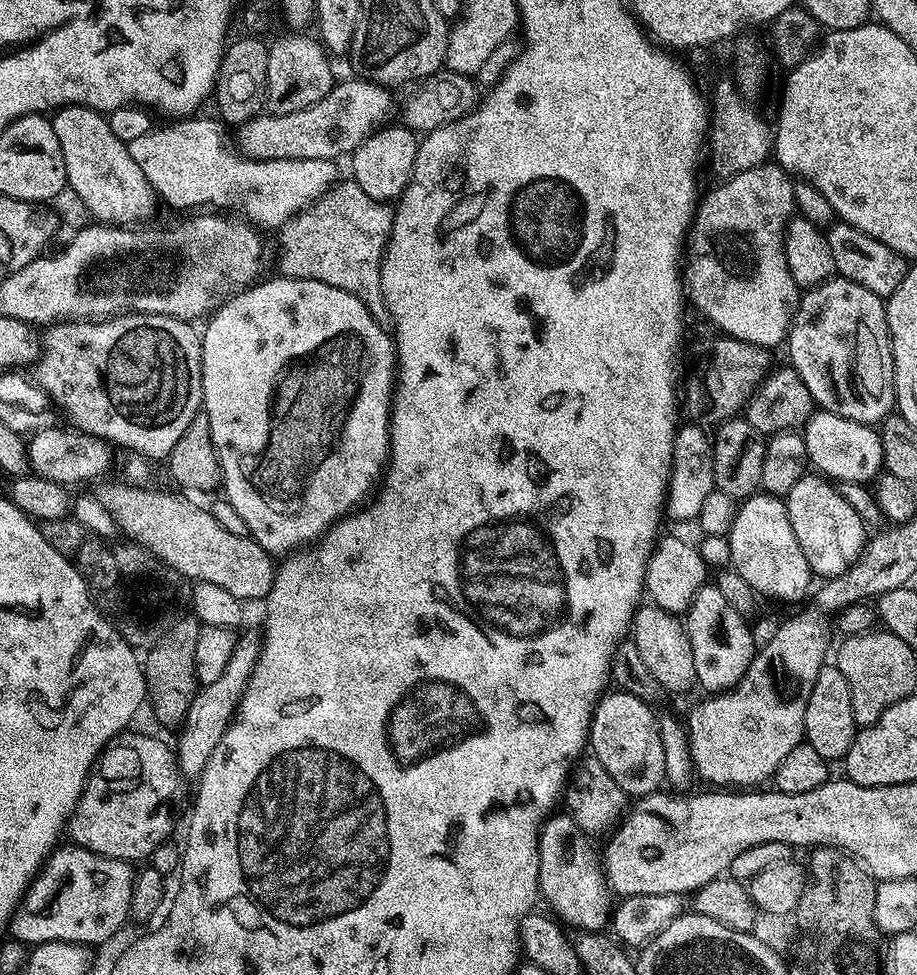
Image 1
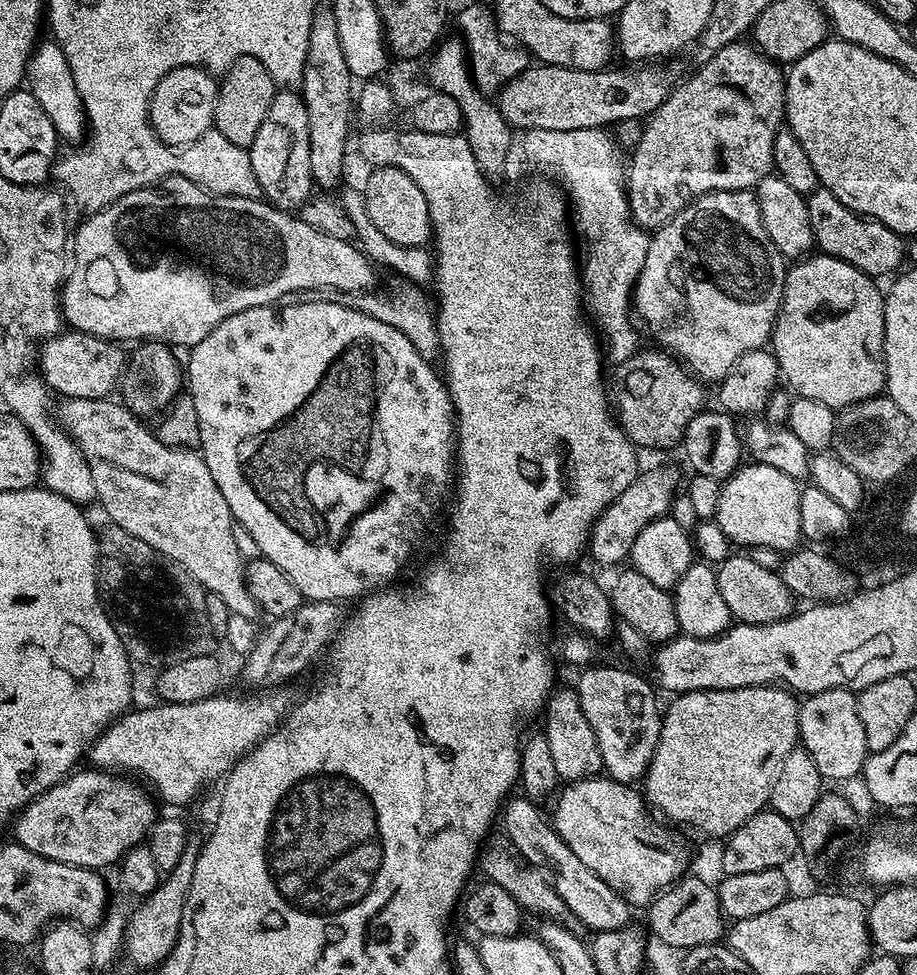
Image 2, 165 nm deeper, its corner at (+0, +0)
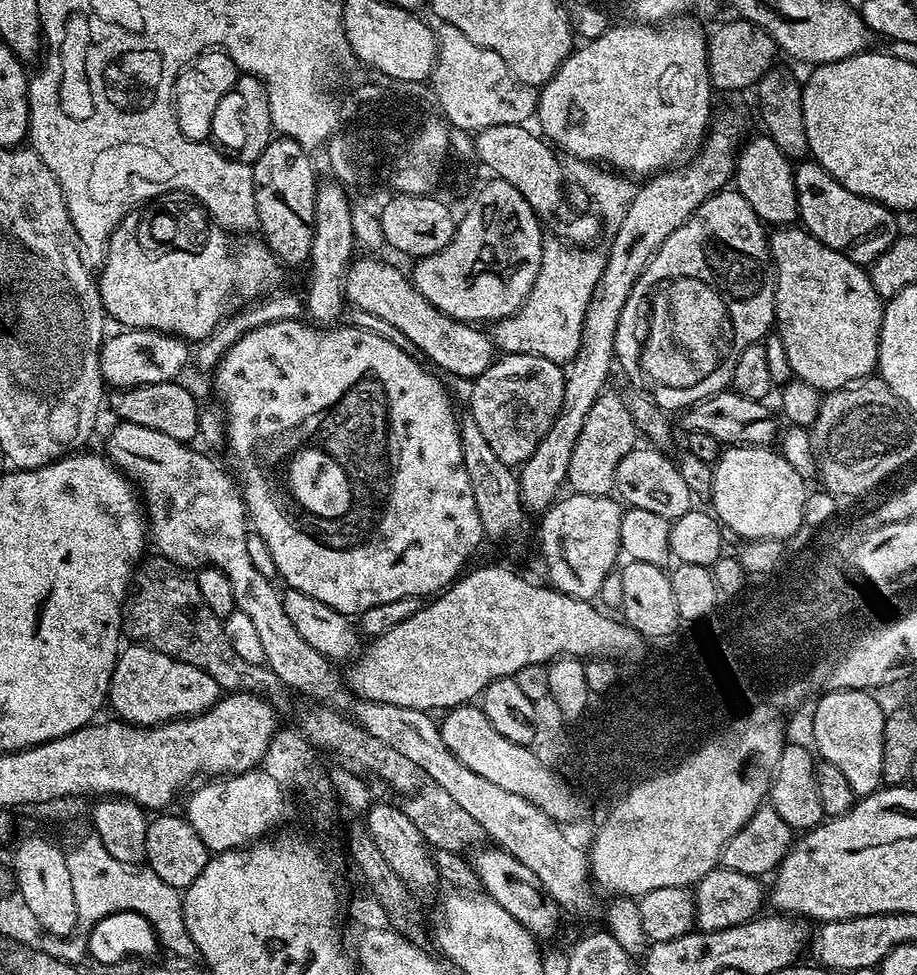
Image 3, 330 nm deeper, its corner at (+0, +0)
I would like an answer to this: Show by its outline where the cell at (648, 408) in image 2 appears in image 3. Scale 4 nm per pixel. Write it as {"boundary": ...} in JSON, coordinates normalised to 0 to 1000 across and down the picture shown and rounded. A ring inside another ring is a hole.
{"boundary":[[[675,401],[655,402],[648,416],[643,416],[643,425],[639,425],[639,433],[635,433],[630,453],[626,453],[626,466],[622,466],[618,495],[623,504],[649,509],[664,508],[670,496],[666,491],[659,492],[659,484],[671,485],[674,474],[678,474],[678,470],[689,464],[695,454],[694,449],[696,450],[696,442],[688,429],[688,421],[679,415]]]}

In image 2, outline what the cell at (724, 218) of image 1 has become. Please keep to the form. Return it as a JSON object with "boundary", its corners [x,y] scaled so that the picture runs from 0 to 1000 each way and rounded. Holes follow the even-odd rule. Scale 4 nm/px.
{"boundary":[[[820,195],[809,197],[771,197],[762,205],[756,205],[750,212],[745,213],[735,225],[714,235],[708,248],[708,261],[704,262],[704,271],[700,275],[698,287],[695,289],[691,301],[691,320],[700,331],[707,335],[707,341],[716,349],[723,360],[734,364],[745,371],[764,391],[784,392],[790,385],[814,363],[823,357],[834,356],[839,352],[842,338],[846,335],[846,323],[851,321],[851,311],[855,305],[855,281],[857,268],[848,252],[840,248],[840,240],[835,240],[835,232],[831,232],[831,219],[824,206],[824,198]]]}

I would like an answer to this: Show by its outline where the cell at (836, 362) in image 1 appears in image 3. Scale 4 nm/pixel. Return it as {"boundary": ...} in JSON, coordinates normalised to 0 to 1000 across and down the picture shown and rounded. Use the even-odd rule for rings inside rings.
{"boundary":[[[872,232],[847,233],[841,239],[840,253],[842,256],[842,271],[846,275],[846,326],[844,336],[853,347],[853,353],[857,355],[857,365],[862,367],[862,379],[865,387],[875,392],[883,392],[883,396],[893,398],[895,403],[902,404],[909,401],[911,398],[923,398],[926,394],[932,394],[935,390],[941,390],[952,385],[953,378],[956,376],[955,368],[960,358],[960,339],[962,338],[965,309],[953,297],[950,282],[939,272],[927,269],[927,265],[914,261],[914,256],[905,256],[905,252],[901,252],[895,246],[888,244]]]}

